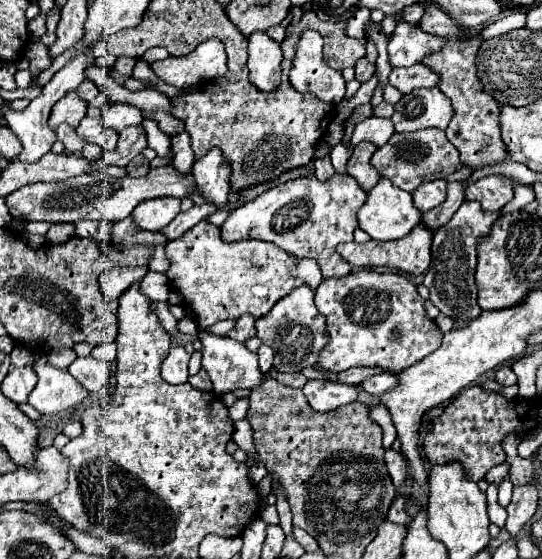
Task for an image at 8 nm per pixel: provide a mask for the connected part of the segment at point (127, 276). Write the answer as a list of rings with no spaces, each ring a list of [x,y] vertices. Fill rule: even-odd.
[[[113,268],[113,270],[105,272],[99,278],[99,286],[101,286],[103,298],[107,302],[117,300],[123,294],[123,290],[127,290],[127,286],[135,284],[145,274],[147,274],[147,268]]]

